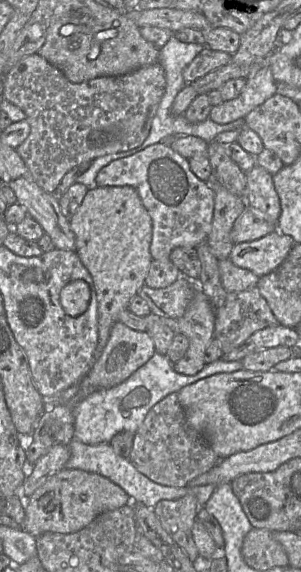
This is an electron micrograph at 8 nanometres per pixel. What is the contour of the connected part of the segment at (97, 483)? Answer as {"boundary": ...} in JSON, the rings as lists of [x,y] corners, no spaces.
{"boundary":[[[62,469],[25,499],[23,530],[36,538],[45,533],[74,533],[88,526],[99,514],[129,505],[131,501],[120,486],[102,475]]]}

